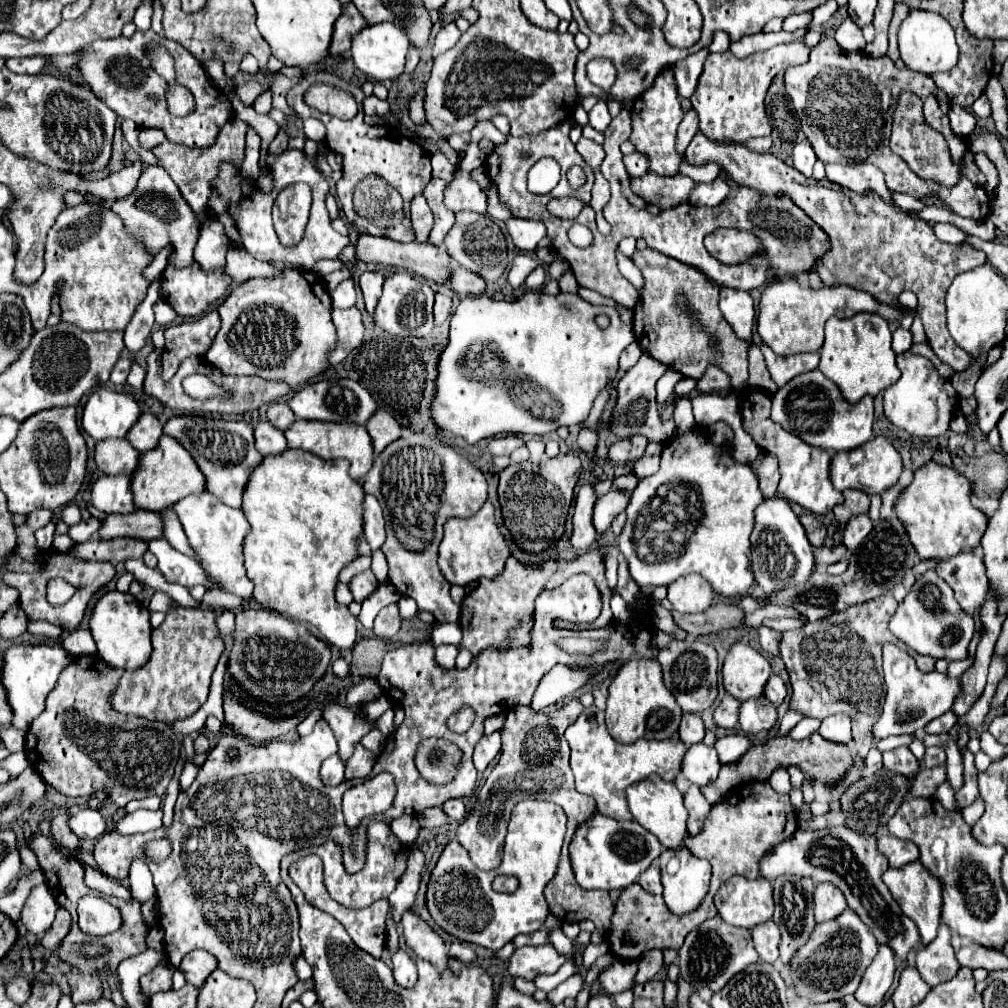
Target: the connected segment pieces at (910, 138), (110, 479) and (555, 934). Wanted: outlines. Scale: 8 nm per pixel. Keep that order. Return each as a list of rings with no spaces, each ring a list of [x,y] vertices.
[[[904,92],[896,104],[896,112],[894,112],[894,126],[892,126],[892,138],[890,138],[890,148],[904,158],[904,162],[908,164],[908,168],[924,178],[924,180],[934,180],[942,186],[954,186],[962,176],[966,176],[970,182],[976,182],[976,186],[984,186],[984,174],[980,172],[980,168],[974,162],[974,154],[970,150],[964,152],[962,162],[954,162],[948,150],[948,144],[944,140],[944,136],[936,130],[932,130],[924,118],[922,118],[922,104],[914,94]]]
[[[124,474],[102,476],[92,486],[92,504],[106,514],[130,514],[136,510],[132,502],[130,478]]]
[[[552,928],[550,938],[552,938],[552,946],[558,950],[558,954],[562,954],[562,956],[566,956],[566,958],[572,958],[572,956],[574,956],[574,944],[572,944],[570,938],[566,938],[564,932]]]

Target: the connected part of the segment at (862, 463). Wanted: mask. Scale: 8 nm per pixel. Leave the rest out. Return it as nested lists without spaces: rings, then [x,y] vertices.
[[[876,436],[872,442],[858,446],[856,450],[852,450],[852,454],[834,454],[830,466],[830,478],[836,490],[856,488],[866,494],[880,494],[882,490],[894,486],[900,478],[900,472],[902,472],[902,458],[884,436]]]

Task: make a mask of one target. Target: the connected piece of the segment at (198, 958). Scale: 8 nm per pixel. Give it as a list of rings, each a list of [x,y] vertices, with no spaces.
[[[204,950],[188,952],[182,958],[180,966],[178,966],[178,970],[184,972],[186,982],[194,984],[196,988],[200,988],[204,984],[204,980],[212,974],[214,968],[216,968],[216,958],[212,954],[208,954],[208,952],[204,952]]]

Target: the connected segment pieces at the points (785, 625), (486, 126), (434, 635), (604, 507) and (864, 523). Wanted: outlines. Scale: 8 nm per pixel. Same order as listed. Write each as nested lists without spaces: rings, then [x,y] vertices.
[[[774,618],[774,620],[764,620],[764,626],[776,630],[776,632],[784,632],[784,630],[794,630],[794,628],[802,628],[806,624],[806,618]]]
[[[490,120],[478,122],[478,124],[472,128],[472,140],[474,140],[474,136],[478,136],[478,138],[488,138],[488,140],[492,140],[494,144],[500,144],[500,142],[506,140],[504,134],[498,132]]]
[[[437,623],[432,633],[430,634],[430,641],[434,646],[440,644],[460,644],[462,640],[462,628],[459,623]]]
[[[614,488],[608,494],[598,498],[598,502],[594,506],[594,526],[596,526],[598,534],[606,532],[610,528],[612,520],[626,510],[628,498],[630,498],[630,494],[624,490],[618,490],[618,488]]]
[[[860,514],[856,518],[850,518],[844,526],[844,546],[848,550],[854,550],[860,546],[860,542],[866,538],[866,534],[872,530],[872,520],[866,514]]]

